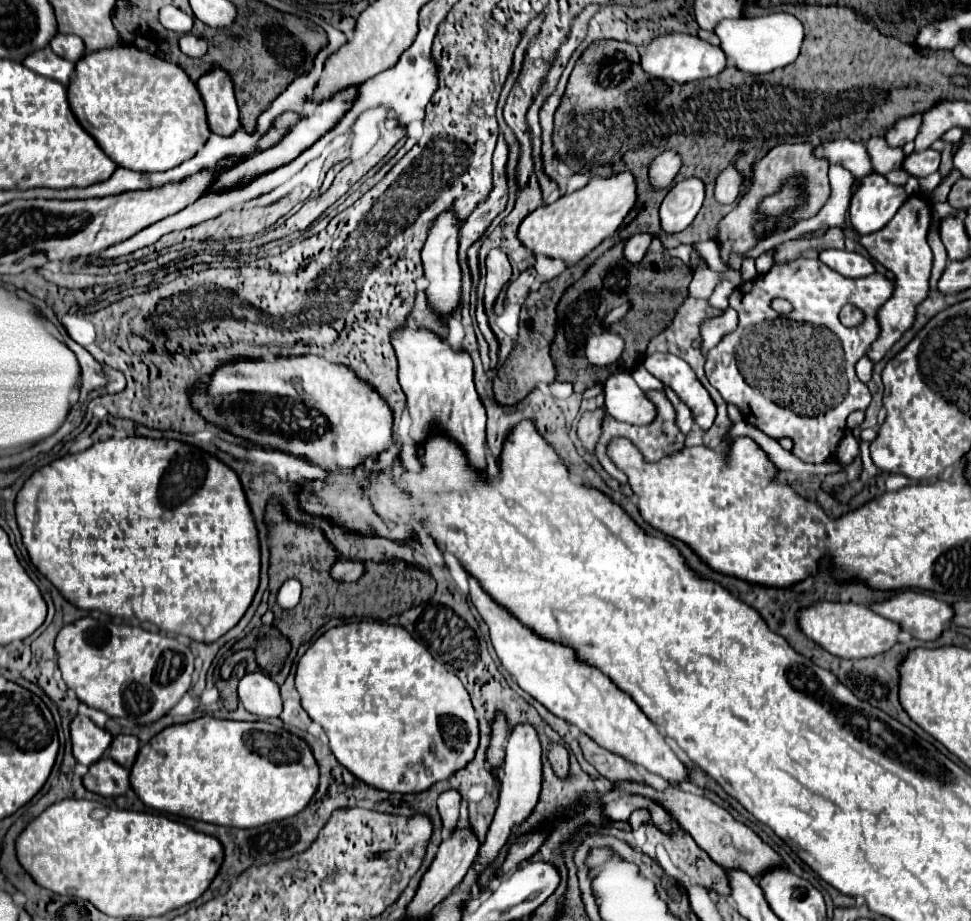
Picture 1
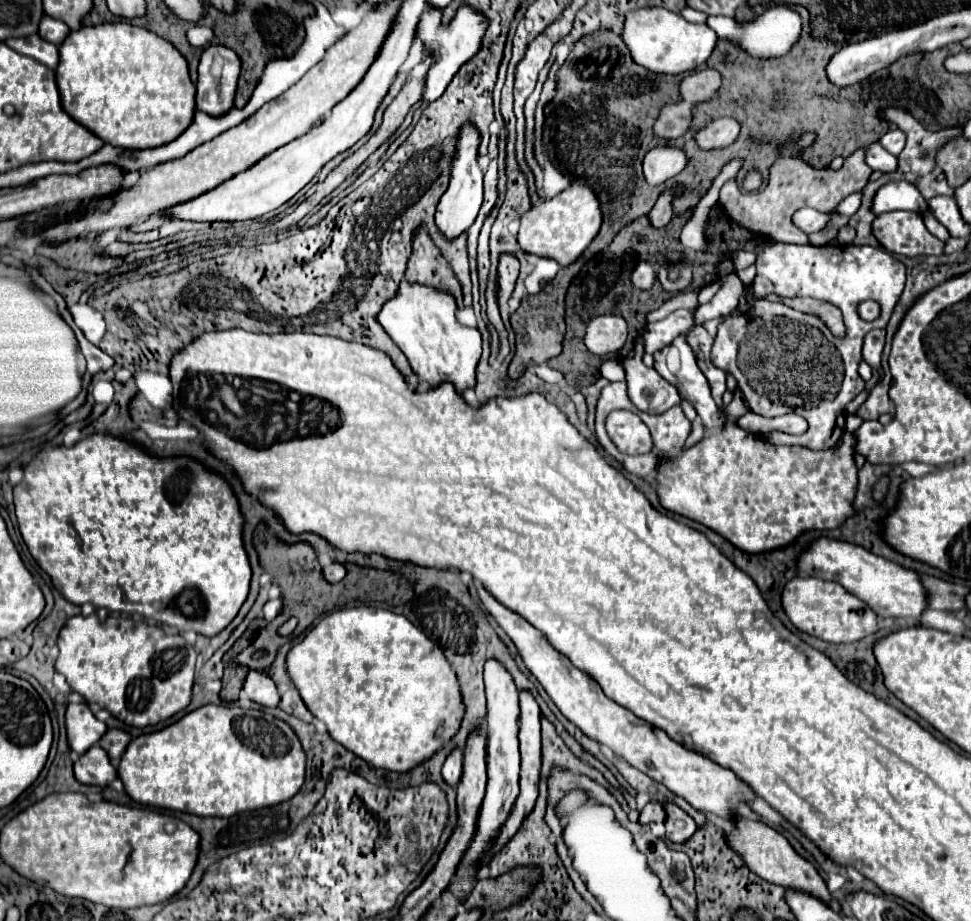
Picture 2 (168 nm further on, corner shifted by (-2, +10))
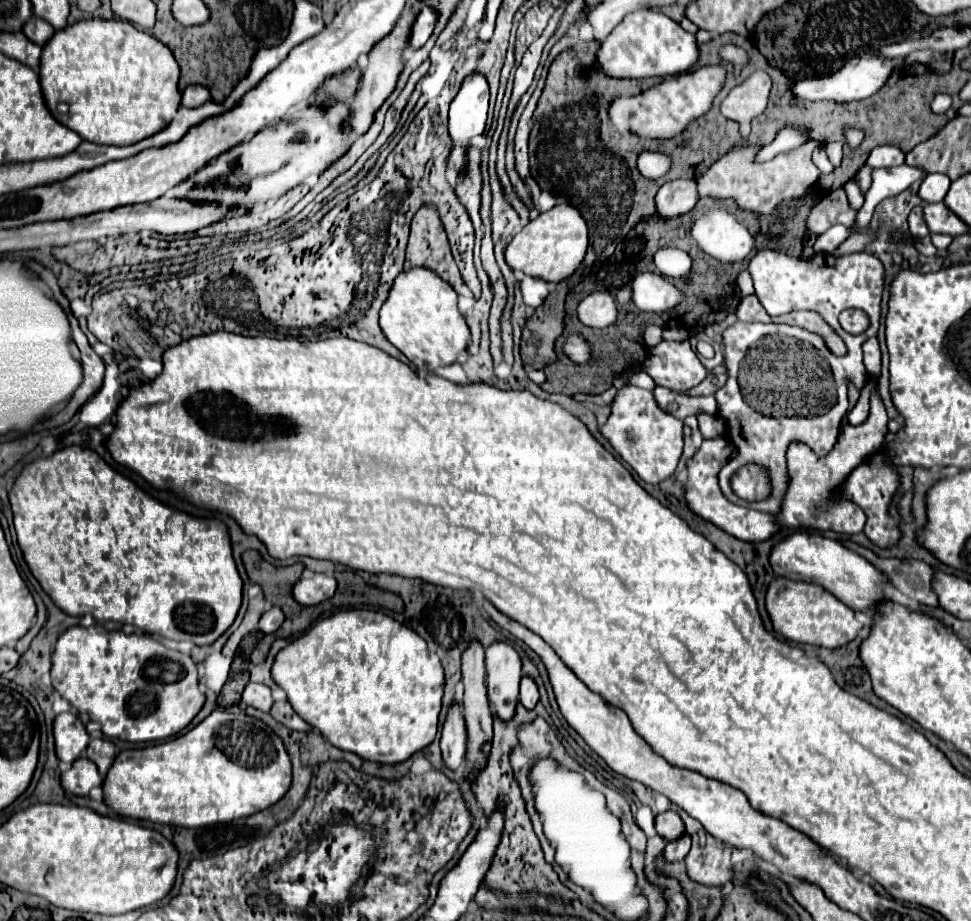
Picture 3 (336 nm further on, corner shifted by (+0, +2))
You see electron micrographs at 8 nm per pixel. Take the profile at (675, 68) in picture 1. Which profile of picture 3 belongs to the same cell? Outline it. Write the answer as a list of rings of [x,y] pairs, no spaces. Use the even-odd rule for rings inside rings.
[[[638,10],[626,14],[598,50],[598,66],[614,78],[650,78],[678,76],[694,68],[700,58],[696,36],[686,32],[678,22],[656,10]]]

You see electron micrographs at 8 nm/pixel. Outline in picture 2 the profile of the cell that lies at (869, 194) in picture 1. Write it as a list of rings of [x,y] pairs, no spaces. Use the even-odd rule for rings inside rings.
[[[888,182],[874,196],[874,212],[882,214],[890,210],[912,210],[924,214],[928,204],[916,186],[908,182]]]

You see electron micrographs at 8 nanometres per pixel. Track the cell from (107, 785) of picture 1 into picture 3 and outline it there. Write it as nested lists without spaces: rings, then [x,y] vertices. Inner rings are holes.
[[[78,758],[68,772],[62,774],[62,786],[66,794],[76,796],[88,796],[88,792],[96,786],[102,786],[102,776],[98,774],[98,768],[88,758]]]

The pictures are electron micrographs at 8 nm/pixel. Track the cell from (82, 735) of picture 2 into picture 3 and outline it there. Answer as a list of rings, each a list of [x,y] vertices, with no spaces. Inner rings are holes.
[[[74,712],[58,714],[54,720],[54,738],[56,754],[62,762],[74,762],[80,758],[88,746],[86,728]]]

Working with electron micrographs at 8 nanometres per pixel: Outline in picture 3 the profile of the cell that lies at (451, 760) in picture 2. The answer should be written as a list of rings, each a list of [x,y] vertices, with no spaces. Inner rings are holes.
[[[454,706],[444,722],[440,748],[442,748],[444,766],[452,772],[458,770],[466,752],[466,726],[464,726],[464,718],[460,716],[460,706]]]

